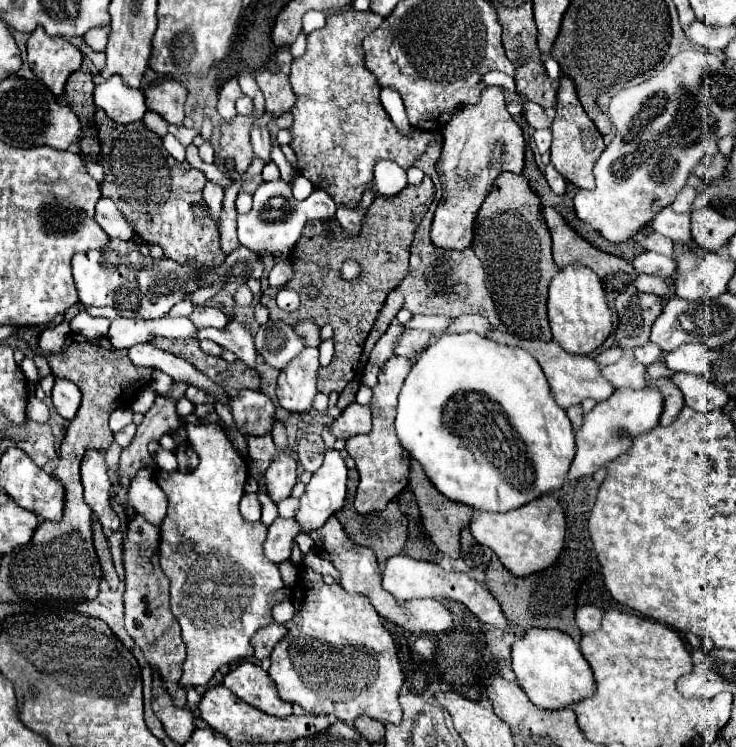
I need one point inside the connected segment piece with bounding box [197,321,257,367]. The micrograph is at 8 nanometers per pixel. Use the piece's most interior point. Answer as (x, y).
(236, 338)

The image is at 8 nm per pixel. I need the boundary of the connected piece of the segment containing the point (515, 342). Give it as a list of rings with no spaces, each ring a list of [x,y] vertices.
[[[493,329],[489,333],[489,337],[497,343],[503,343],[503,345],[509,345],[509,347],[521,347],[525,351],[529,351],[541,365],[547,381],[549,381],[549,387],[551,387],[551,393],[555,391],[555,401],[559,407],[567,409],[571,405],[579,405],[583,399],[595,399],[597,403],[601,401],[607,401],[615,387],[611,387],[611,383],[607,383],[607,379],[603,379],[603,375],[599,375],[599,365],[591,359],[591,357],[579,357],[579,355],[571,355],[567,353],[557,341],[539,341],[539,339],[519,339],[515,335],[507,335],[499,329]]]

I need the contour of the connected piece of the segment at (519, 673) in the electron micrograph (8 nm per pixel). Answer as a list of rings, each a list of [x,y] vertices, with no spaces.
[[[527,629],[525,635],[511,645],[511,659],[521,689],[537,707],[543,709],[569,707],[595,691],[595,679],[587,659],[583,657],[579,645],[563,631]]]

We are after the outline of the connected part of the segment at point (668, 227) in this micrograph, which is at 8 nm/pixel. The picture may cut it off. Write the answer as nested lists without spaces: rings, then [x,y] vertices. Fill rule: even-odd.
[[[665,207],[655,215],[655,219],[651,221],[651,227],[675,243],[683,243],[683,245],[691,243],[691,225],[689,225],[687,213],[679,215],[671,207]]]

